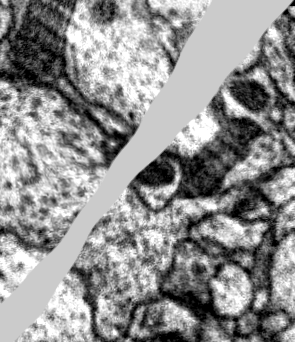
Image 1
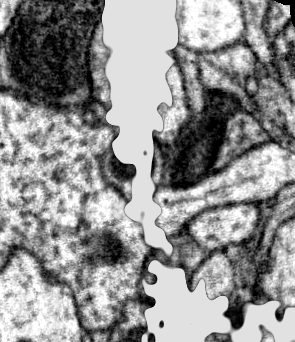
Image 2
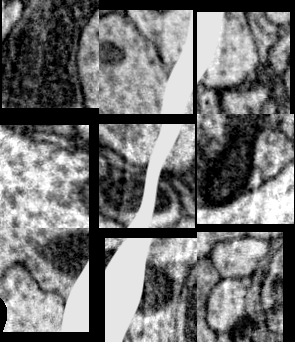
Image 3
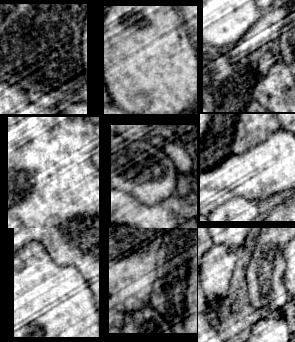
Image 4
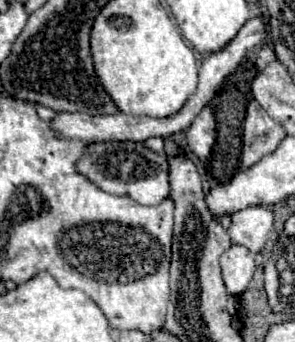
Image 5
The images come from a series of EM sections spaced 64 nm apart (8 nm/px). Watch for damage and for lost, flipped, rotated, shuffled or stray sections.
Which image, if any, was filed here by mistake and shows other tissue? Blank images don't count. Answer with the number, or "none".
none

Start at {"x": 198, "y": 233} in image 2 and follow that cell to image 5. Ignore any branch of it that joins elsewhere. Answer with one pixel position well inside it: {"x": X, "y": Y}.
{"x": 252, "y": 226}

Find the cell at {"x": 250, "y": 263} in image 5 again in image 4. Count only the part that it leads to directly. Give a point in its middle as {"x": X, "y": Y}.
{"x": 218, "y": 264}

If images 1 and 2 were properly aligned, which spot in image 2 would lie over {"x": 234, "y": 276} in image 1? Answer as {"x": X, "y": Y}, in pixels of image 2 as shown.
{"x": 219, "y": 270}

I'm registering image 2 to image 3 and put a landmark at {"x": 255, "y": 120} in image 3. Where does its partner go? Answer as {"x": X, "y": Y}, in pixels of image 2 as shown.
{"x": 230, "y": 98}

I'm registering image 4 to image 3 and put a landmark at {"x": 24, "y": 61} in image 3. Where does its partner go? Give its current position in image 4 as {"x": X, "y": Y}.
{"x": 28, "y": 40}

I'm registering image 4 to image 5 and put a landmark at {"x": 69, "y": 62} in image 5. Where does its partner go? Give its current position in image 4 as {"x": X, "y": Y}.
{"x": 56, "y": 49}

